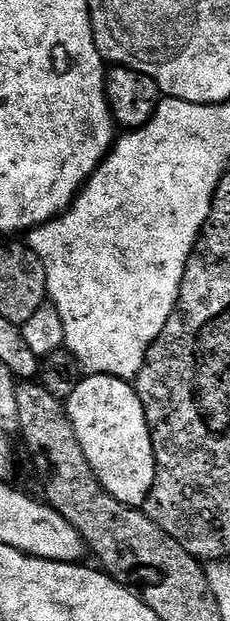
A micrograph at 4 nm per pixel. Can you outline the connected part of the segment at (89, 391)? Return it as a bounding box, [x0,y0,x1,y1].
[64,375,156,509]

